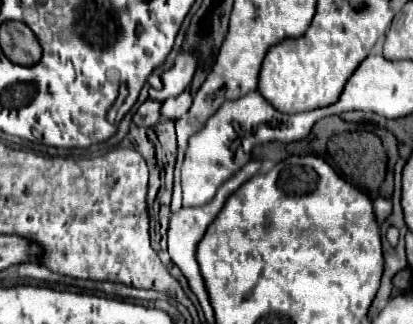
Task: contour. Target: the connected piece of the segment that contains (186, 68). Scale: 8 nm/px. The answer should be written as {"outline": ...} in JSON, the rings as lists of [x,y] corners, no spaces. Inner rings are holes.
{"outline":[[[179,52],[173,66],[167,68],[163,74],[161,74],[161,82],[163,82],[163,88],[161,90],[151,90],[149,92],[149,98],[151,100],[159,100],[159,102],[165,102],[167,98],[173,98],[177,96],[181,90],[185,90],[189,84],[191,84],[191,78],[197,70],[197,64],[199,64],[199,54],[195,52]]]}

